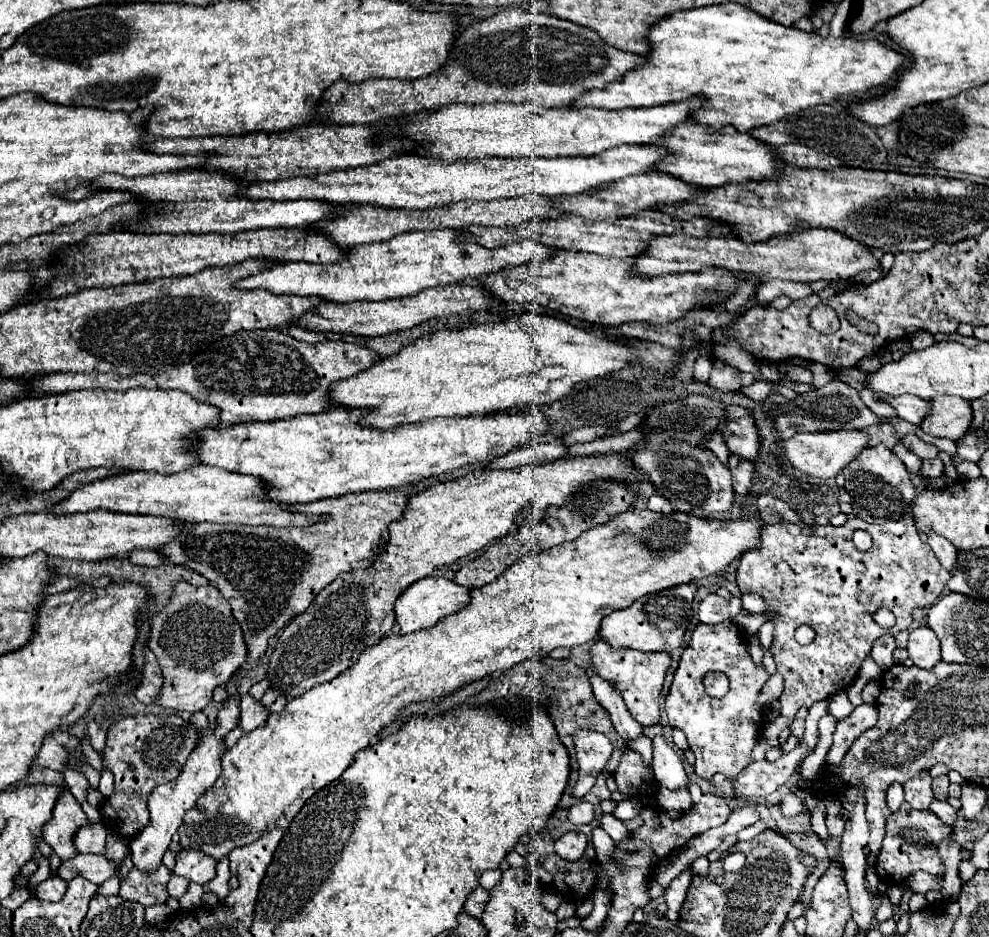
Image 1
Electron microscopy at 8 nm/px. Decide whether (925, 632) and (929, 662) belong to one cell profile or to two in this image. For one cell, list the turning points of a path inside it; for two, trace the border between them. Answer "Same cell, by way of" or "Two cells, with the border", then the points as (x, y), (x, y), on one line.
Same cell, by way of (925, 647)

